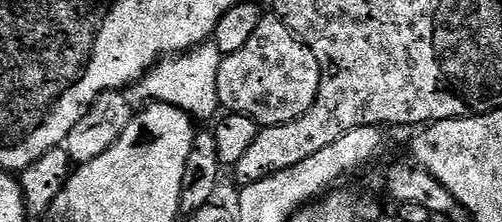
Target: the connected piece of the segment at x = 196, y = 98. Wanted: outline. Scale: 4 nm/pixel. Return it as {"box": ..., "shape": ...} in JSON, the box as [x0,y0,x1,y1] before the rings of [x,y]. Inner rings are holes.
{"box":[132,42,222,122],"shape":[[[207,42],[191,48],[185,54],[163,58],[137,84],[133,85],[132,92],[135,92],[142,102],[176,106],[198,122],[208,119],[209,116],[217,117],[220,105],[216,78],[220,74],[222,57],[221,50],[212,42]]]}

